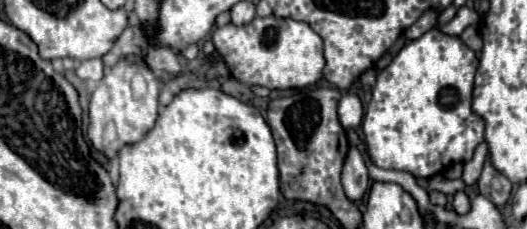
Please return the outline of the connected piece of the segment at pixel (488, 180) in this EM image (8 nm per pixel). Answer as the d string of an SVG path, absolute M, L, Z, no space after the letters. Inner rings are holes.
M489 157L485 159L483 173L479 177L479 191L497 207L503 207L511 195L511 181L503 173L497 173L497 169L493 169Z

